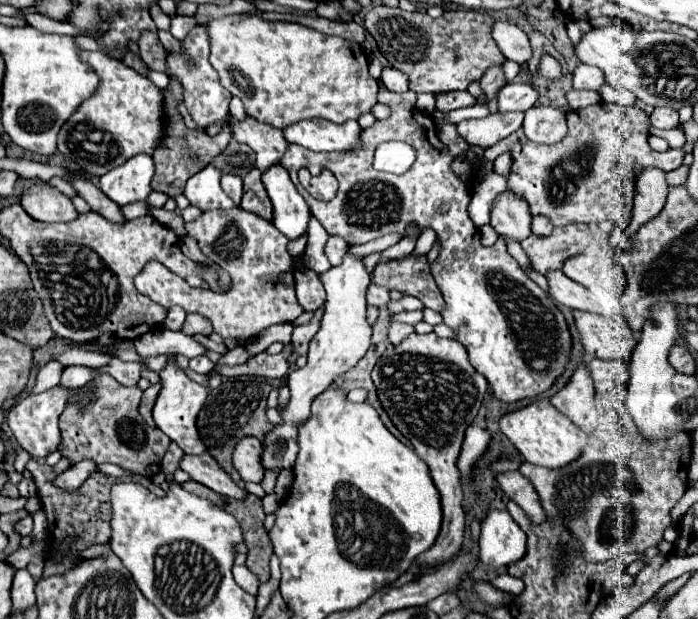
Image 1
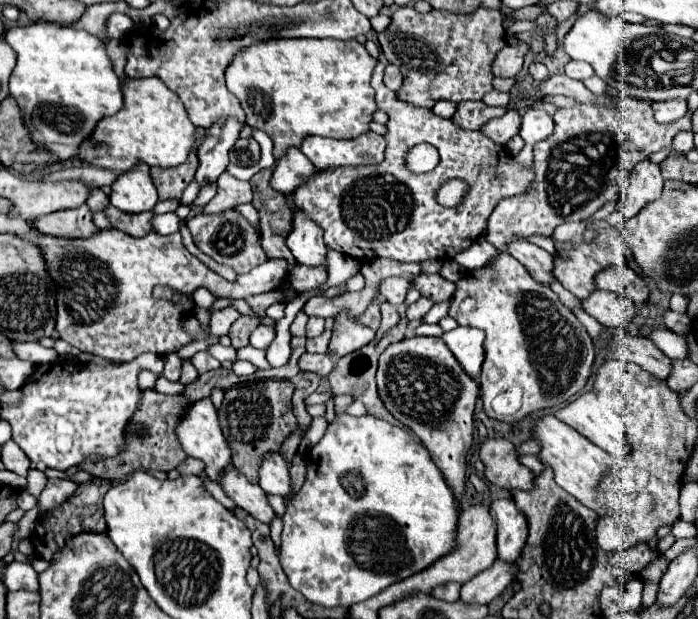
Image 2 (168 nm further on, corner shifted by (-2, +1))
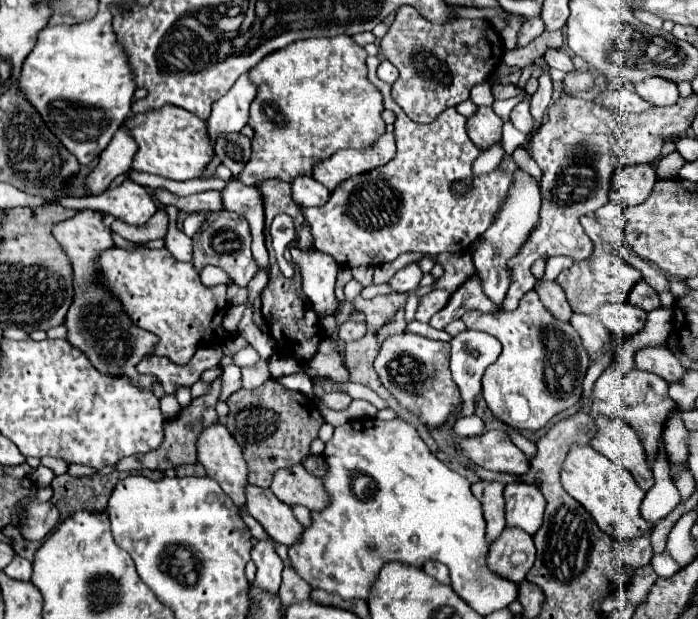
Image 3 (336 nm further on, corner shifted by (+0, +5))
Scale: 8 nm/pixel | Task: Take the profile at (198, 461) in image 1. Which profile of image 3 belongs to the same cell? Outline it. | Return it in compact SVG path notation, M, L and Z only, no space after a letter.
M246 484L246 510L276 542L290 546L302 534L302 524L294 518L290 506L278 502L268 488Z

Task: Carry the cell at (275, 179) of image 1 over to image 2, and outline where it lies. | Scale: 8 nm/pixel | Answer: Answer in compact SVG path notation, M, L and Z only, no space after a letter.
M294 208L294 230L286 238L286 244L294 254L294 258L298 260L298 264L312 266L312 268L314 266L328 268L328 262L326 262L328 248L324 246L318 226L314 222L308 222L304 214L300 214L300 210L296 208Z

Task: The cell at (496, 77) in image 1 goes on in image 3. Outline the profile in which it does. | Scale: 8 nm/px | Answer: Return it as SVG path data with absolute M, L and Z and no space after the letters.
M540 16L532 18L532 20L526 20L518 32L518 48L520 46L528 46L536 36L540 36L544 32L544 24L540 20Z

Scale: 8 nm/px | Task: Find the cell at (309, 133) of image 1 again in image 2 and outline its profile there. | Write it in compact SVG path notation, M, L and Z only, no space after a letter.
M374 132L352 142L340 142L334 138L306 138L300 148L302 154L318 168L340 168L340 166L366 166L384 160L386 140Z

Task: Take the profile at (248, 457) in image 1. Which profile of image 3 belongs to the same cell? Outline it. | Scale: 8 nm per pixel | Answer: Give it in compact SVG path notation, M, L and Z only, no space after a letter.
M302 464L290 466L286 470L276 470L270 490L288 506L302 504L308 510L322 510L328 502L328 496L322 490L322 480L308 474Z

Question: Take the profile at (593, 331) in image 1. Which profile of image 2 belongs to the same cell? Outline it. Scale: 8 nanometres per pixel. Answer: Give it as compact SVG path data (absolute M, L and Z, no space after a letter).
M616 334L616 358L624 362L634 362L646 372L666 380L672 372L672 360L660 352L648 338L644 336L630 336L630 334Z

